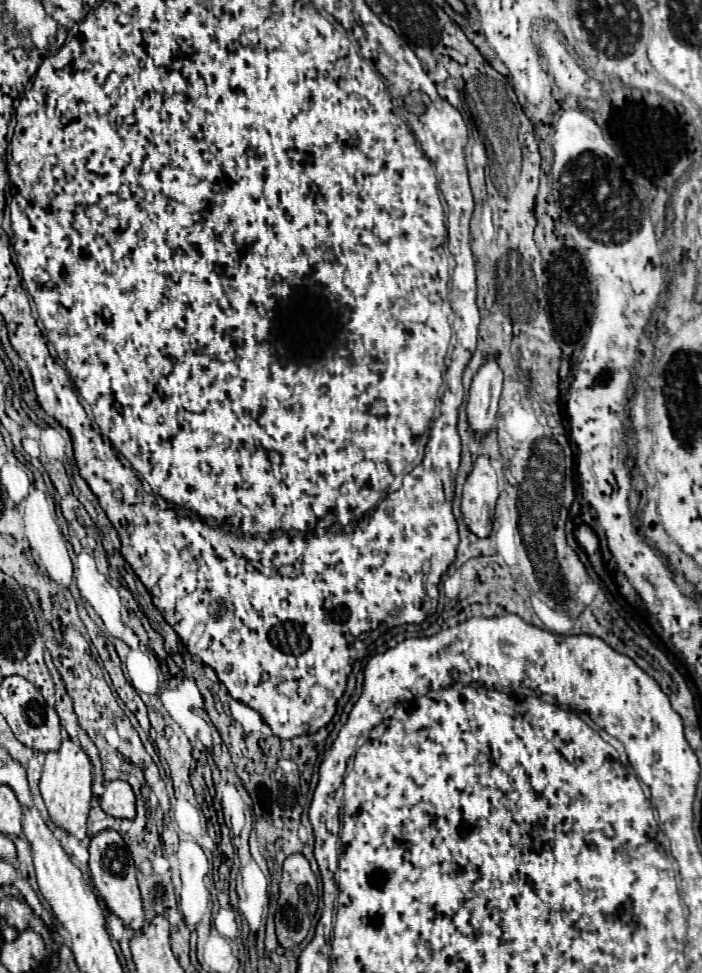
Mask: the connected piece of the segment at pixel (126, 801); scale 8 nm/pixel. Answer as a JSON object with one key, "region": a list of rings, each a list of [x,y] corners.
{"region":[[[122,779],[106,783],[106,791],[100,797],[100,807],[106,815],[118,817],[118,819],[134,819],[136,807],[134,807],[132,787]]]}

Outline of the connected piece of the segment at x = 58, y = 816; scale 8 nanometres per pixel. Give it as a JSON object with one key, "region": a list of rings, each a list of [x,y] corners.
{"region":[[[64,739],[60,749],[46,753],[46,763],[40,779],[40,793],[48,807],[48,813],[58,829],[74,835],[76,839],[86,837],[86,817],[92,799],[92,765],[88,755],[82,751],[78,741]]]}

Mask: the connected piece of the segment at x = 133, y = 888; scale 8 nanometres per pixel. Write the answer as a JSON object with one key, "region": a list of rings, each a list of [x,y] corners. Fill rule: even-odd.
{"region":[[[104,829],[96,833],[90,841],[90,873],[94,887],[98,889],[100,897],[106,901],[108,909],[118,915],[128,927],[140,929],[144,925],[144,911],[142,911],[142,899],[136,883],[136,867],[132,861],[132,853],[126,847],[120,833],[114,829]]]}

